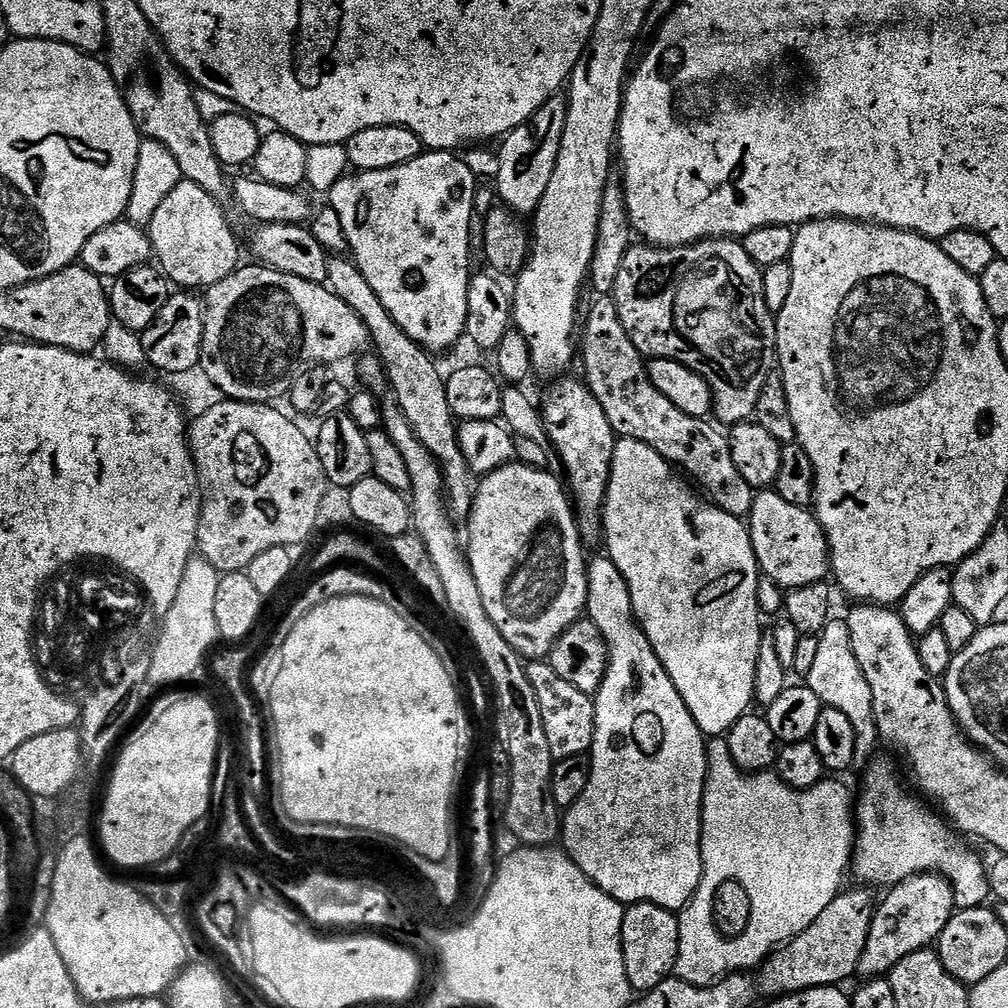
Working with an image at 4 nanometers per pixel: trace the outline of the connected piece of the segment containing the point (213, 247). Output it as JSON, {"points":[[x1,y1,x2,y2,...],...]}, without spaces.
{"points":[[181,179,170,194,166,194,166,199,162,201,162,206,154,210,154,218,146,226,148,239,152,241,152,250,159,267,173,285,184,290,207,290,214,287,222,278,226,278,231,272,236,271,240,260,240,248,236,245,236,236,232,233,232,228,228,225,228,220,224,217,225,209,216,203,202,186,194,182]]}

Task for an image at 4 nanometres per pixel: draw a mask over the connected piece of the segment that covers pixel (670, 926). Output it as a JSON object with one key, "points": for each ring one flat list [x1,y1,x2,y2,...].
{"points":[[629,904,625,907,622,918,622,958,626,962,626,974,633,990,643,994,654,990,662,981,669,979,676,971,679,949,680,917,677,913,657,904]]}

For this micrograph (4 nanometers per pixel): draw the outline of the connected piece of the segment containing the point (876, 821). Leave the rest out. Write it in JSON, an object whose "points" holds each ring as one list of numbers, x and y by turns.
{"points":[[877,755,863,773,864,789,858,792,854,804,858,831,850,865,851,875,856,875,861,885,877,884,880,890,884,890,911,876,935,872,952,883,957,909,981,907,987,901,984,899,990,896,986,864,980,861,978,853,968,852,963,844,965,841,949,827,943,815,932,813,919,795,911,796,900,785,897,761,892,760]]}

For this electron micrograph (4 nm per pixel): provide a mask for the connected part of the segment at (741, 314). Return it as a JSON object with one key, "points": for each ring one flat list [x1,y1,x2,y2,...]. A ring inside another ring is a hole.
{"points":[[739,239,698,240,694,244,688,244,685,248,658,248,644,242,637,243,635,246,629,247,627,254,622,258,622,266,618,270,614,289,614,299,618,318,622,318,622,326,626,326,626,334,630,334,630,342,634,342,634,346,640,351,641,356,682,362,682,366,686,366,702,378,706,378,712,391,714,416,721,425,743,424,755,417,758,394,762,394,762,386,766,386,766,378,774,375,774,369,778,364,776,359,776,318,766,306,766,298,762,298,762,270,750,258,750,254,746,254,743,243]]}

